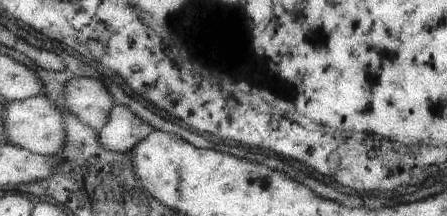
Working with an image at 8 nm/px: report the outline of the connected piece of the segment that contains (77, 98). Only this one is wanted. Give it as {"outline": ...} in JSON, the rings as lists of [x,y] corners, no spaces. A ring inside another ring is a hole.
{"outline":[[[73,78],[65,88],[66,114],[75,114],[83,124],[100,131],[107,126],[115,100],[97,78]]]}

